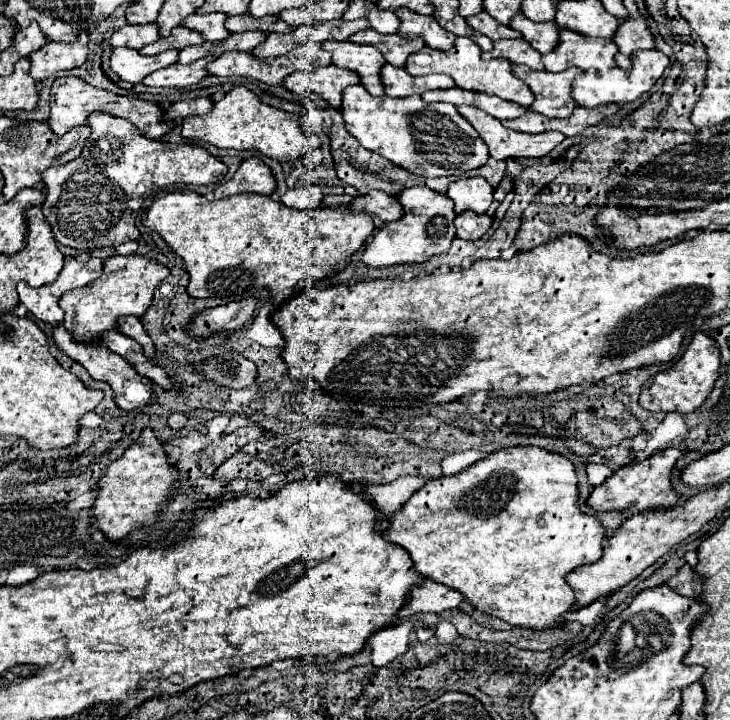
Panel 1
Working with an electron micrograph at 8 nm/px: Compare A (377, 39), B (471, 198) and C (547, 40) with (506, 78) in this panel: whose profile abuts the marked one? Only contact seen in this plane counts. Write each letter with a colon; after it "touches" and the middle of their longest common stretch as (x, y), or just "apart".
A: touches (413, 53)
B: apart
C: apart

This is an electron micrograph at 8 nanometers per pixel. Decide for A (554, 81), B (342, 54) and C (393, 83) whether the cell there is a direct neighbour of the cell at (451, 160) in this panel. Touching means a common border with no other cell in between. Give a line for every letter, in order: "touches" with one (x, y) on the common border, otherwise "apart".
A: apart
B: touches (369, 92)
C: touches (401, 97)

